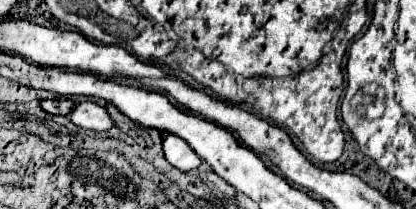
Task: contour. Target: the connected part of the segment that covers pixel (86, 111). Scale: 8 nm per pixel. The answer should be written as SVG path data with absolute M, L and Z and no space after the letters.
M86 100L80 102L68 116L76 126L84 128L84 130L94 130L94 132L102 132L102 130L110 130L114 126L110 114L106 112L104 106Z

